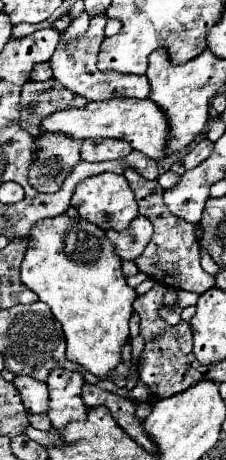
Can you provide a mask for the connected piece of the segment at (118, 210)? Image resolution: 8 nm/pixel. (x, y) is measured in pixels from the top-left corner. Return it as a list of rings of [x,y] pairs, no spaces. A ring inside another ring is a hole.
[[[104,172],[98,176],[90,176],[82,182],[78,182],[74,196],[72,196],[72,206],[78,210],[78,214],[100,226],[102,230],[126,230],[132,222],[132,218],[138,216],[138,206],[136,206],[136,198],[126,182],[126,178],[122,174],[112,174],[112,172]]]

